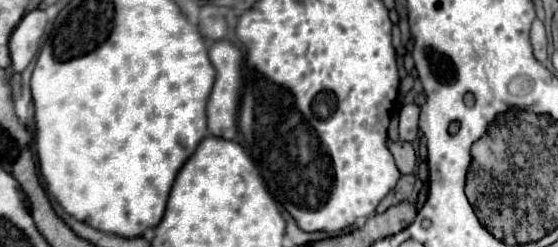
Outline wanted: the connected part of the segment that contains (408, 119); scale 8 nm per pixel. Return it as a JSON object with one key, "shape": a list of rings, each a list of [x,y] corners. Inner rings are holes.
{"shape":[[[403,104],[399,112],[399,138],[405,142],[413,142],[419,134],[419,108],[415,104]]]}

